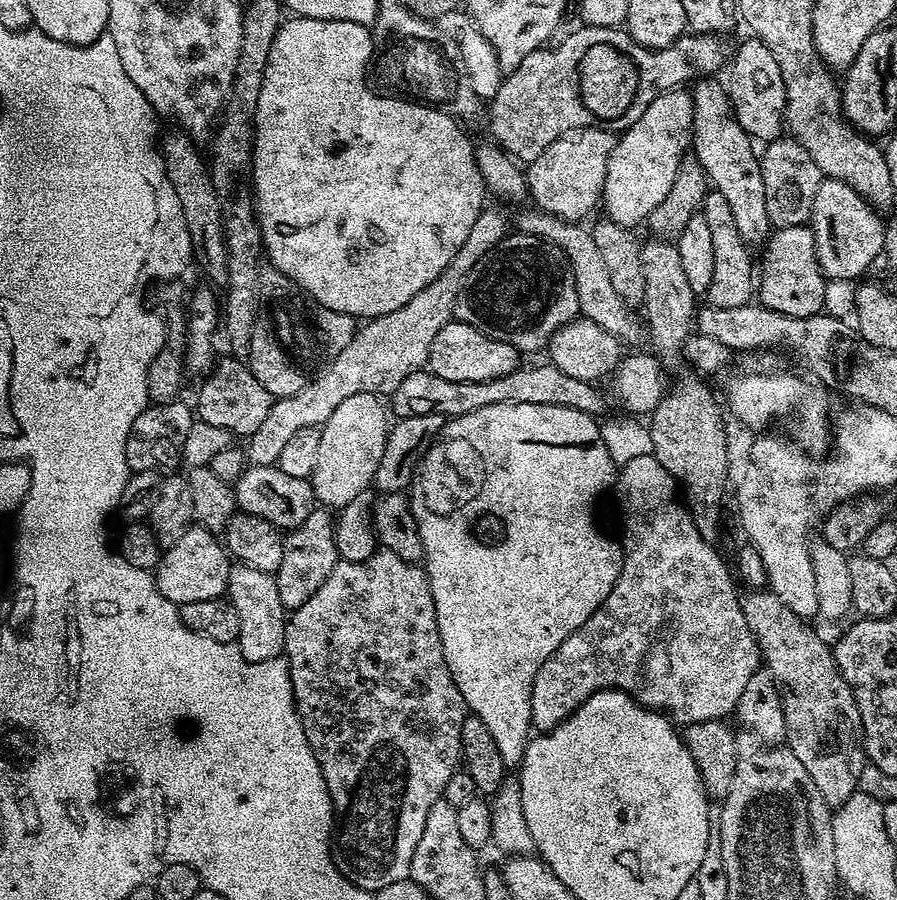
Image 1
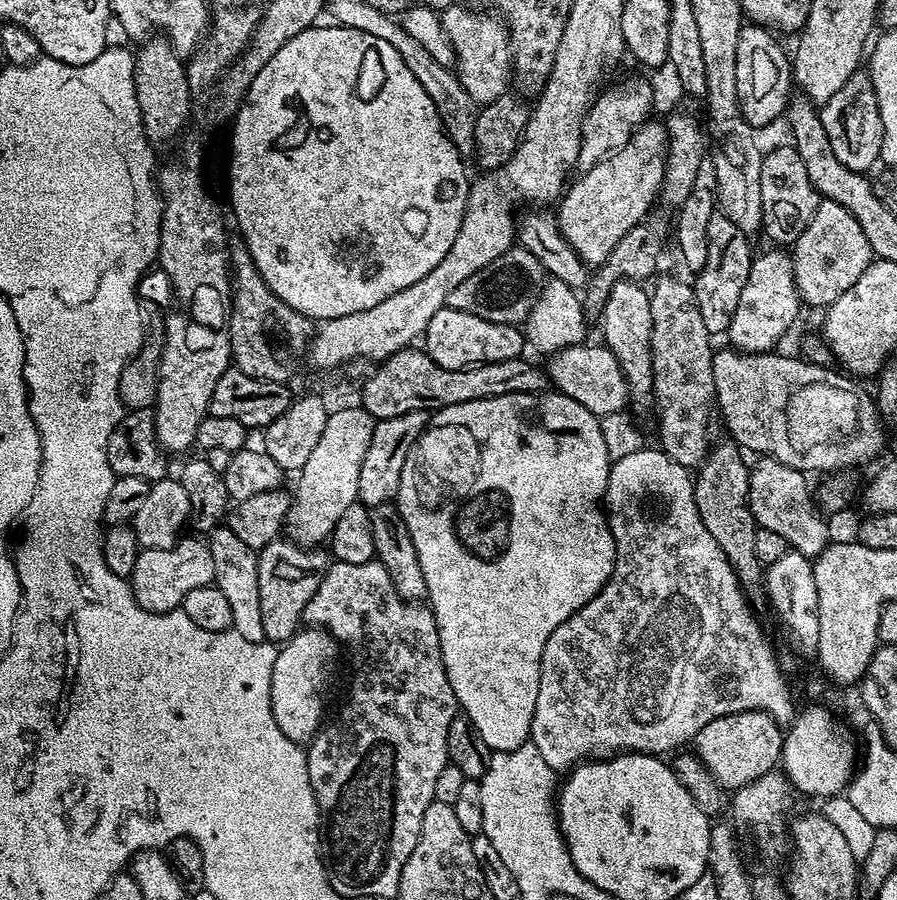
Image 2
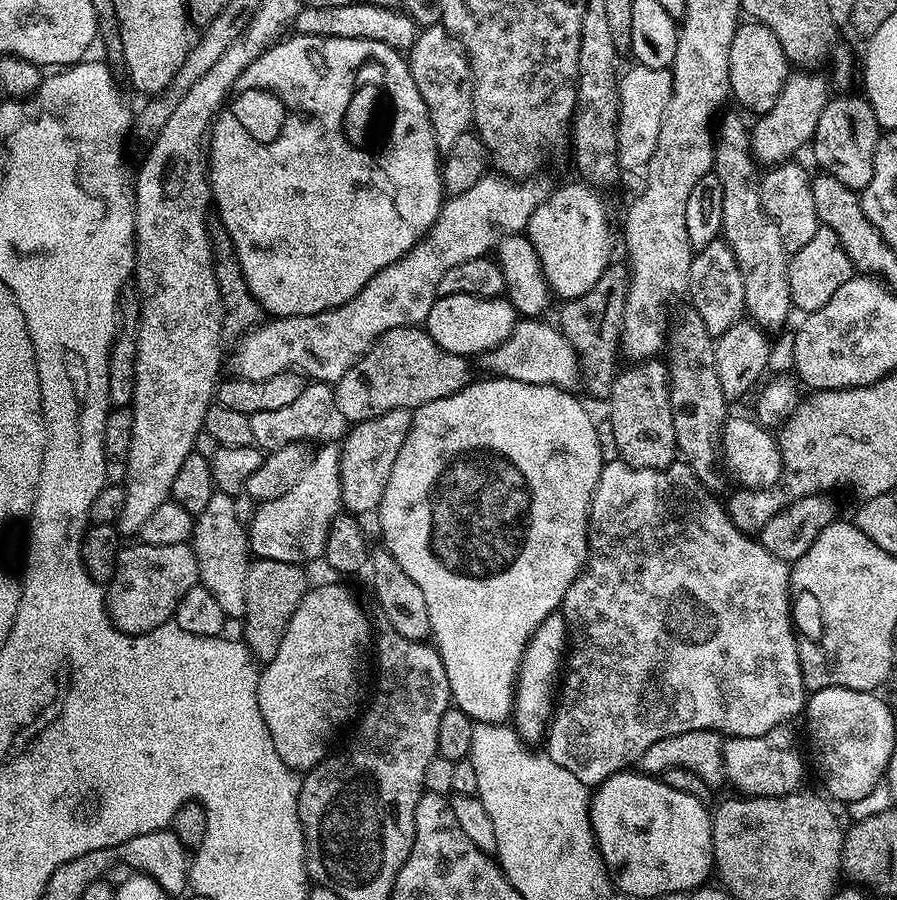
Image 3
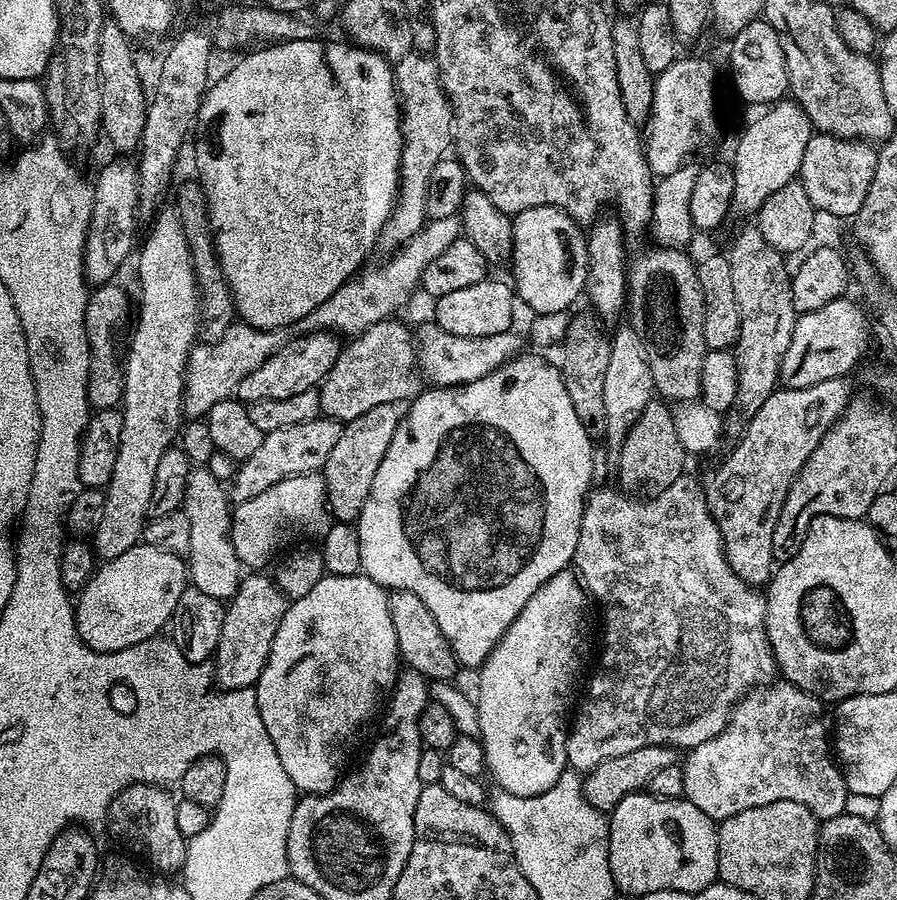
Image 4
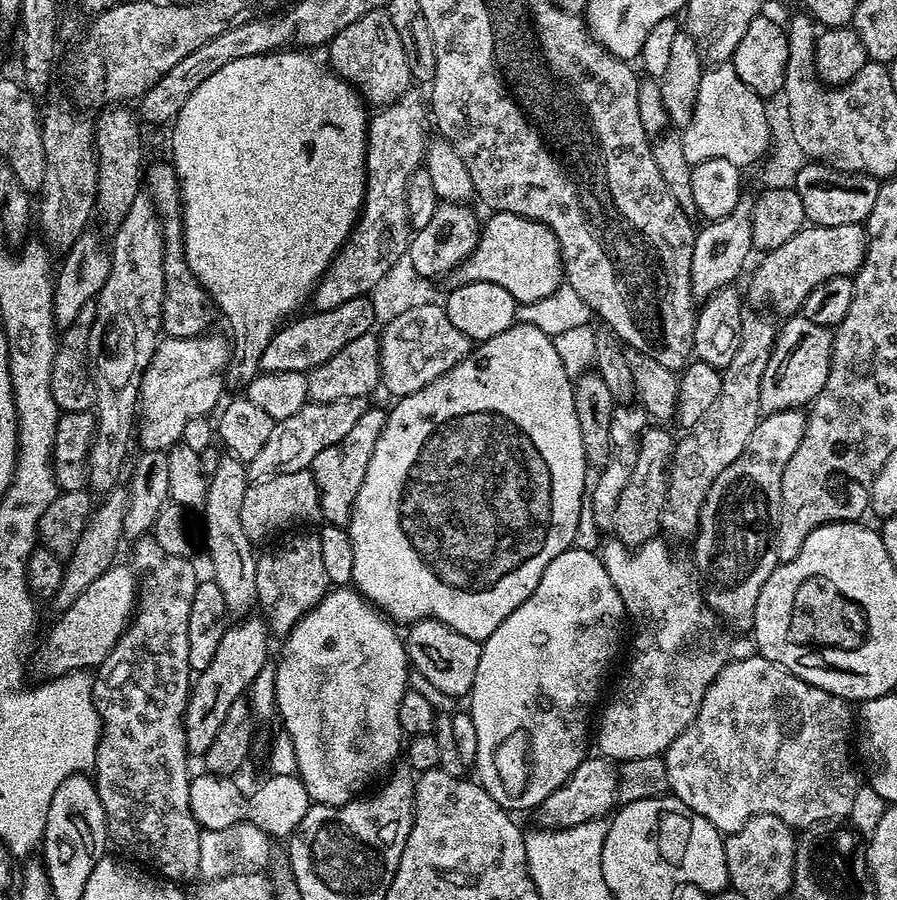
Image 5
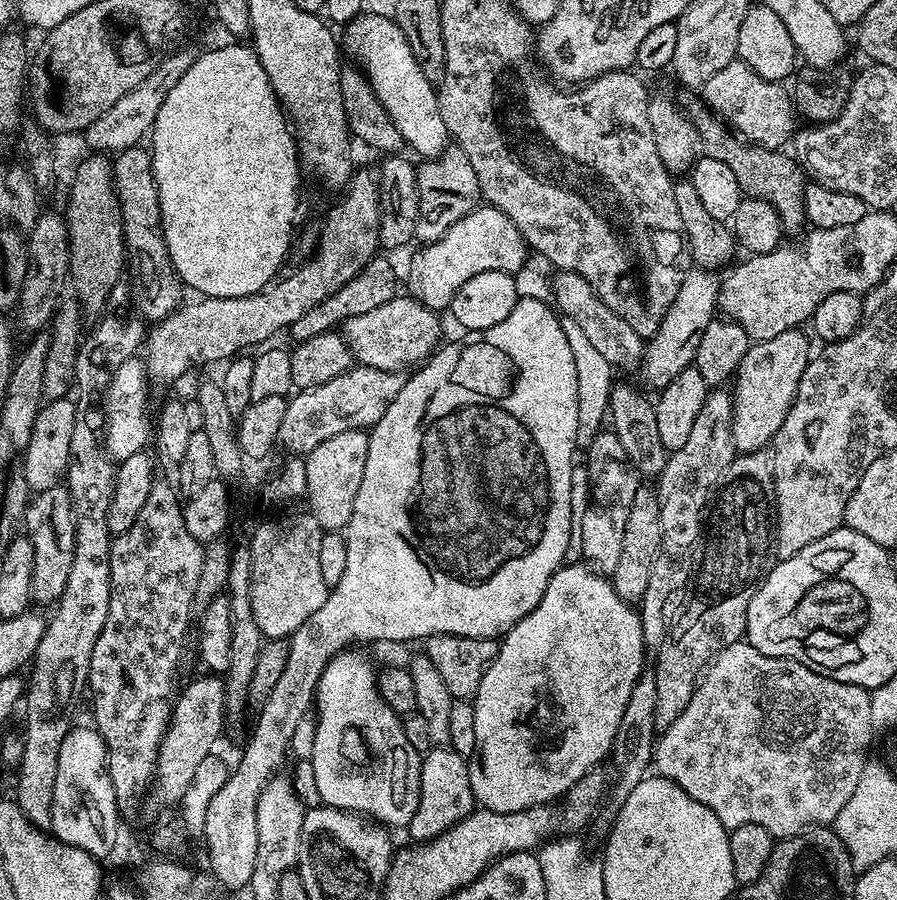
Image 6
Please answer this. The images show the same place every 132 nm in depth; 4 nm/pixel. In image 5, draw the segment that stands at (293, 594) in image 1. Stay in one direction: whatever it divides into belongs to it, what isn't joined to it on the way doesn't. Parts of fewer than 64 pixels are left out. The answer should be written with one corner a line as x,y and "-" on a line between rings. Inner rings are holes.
252,614
247,618
240,618
232,622
236,624
229,623
222,634
222,642
218,642
218,650
214,650
214,658
210,658
210,666
206,666
206,670
199,672
191,681
188,705
184,711
184,733
189,753
203,754
207,750
214,738
217,737
218,730
221,729
230,706
251,689
258,674
269,663
268,636
270,637
270,629
267,623
259,615
257,616

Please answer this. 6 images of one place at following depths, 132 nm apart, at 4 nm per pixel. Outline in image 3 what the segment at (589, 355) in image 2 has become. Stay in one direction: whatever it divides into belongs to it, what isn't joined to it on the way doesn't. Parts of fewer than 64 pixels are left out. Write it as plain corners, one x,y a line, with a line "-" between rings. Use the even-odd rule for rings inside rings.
540,318
517,319
514,330
506,342
497,348
483,353
482,361
489,368
491,375
505,380
545,384
565,390
572,390
580,384
580,359
570,346
564,333
555,323
543,324

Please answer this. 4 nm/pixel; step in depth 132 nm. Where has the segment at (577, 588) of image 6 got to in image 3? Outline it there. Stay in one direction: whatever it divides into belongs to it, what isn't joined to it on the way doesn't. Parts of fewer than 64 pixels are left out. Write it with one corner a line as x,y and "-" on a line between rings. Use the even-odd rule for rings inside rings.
553,614
541,622
524,651
520,672
516,675
516,703
512,706
511,719
519,736
526,742
545,739
553,712
554,689
562,672
562,653
566,648
566,639
567,624
564,618
560,614

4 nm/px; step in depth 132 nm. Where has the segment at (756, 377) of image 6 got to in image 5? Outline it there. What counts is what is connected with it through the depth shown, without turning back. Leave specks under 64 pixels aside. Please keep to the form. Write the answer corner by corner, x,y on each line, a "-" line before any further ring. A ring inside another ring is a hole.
802,314
787,317
779,325
776,344
772,348
770,360
766,362
766,370
762,373
761,413
811,405
822,386
826,386
826,378
830,374
833,335
833,329
818,326
818,322
810,322

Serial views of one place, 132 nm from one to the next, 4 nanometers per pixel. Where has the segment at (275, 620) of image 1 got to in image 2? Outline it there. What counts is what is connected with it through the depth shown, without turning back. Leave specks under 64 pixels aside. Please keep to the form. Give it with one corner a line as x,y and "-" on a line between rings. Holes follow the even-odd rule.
217,526
212,529
207,537
206,543
210,554
214,558
215,585
222,594
226,594
230,610
234,613
234,622
231,631
242,634
246,642
265,643
264,630
262,626
262,606
258,599
258,556
246,542
234,534
226,526

